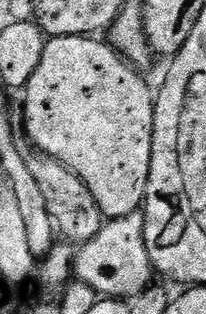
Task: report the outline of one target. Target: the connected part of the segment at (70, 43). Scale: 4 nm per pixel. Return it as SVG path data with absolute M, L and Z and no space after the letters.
M75 34L74 36L62 36L61 38L49 37L44 44L42 58L38 60L38 68L34 68L34 76L25 84L22 97L24 97L24 130L33 147L41 154L49 154L59 162L69 166L79 178L84 181L86 188L94 192L94 200L98 200L98 208L104 213L105 219L121 218L137 213L144 205L146 188L150 180L150 164L152 163L152 141L154 140L154 112L156 100L154 90L148 87L148 82L143 78L141 71L133 66L127 58L124 58L107 41L99 42L96 36Z

